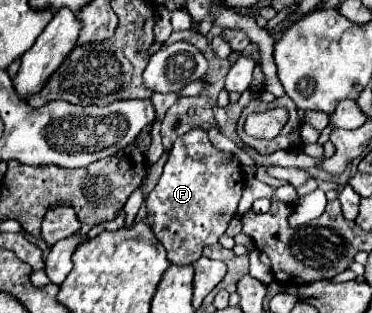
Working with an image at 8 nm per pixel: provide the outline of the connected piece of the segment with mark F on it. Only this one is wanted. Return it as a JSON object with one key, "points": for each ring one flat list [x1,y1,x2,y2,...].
{"points":[[193,128,177,138,165,162,155,190,147,198,147,220,155,238,165,246,169,264,187,266,201,258,205,246,211,246,227,230,237,212,245,174,237,156,223,154,211,146,207,132]]}

